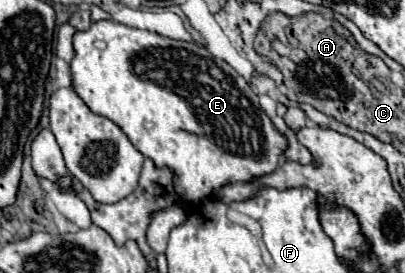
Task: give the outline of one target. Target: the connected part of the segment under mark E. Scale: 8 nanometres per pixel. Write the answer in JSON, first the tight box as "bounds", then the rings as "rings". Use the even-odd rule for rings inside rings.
{"bounds":[70,20,288,202],"rings":[[[98,20],[92,22],[88,30],[76,30],[72,46],[74,58],[70,62],[70,74],[74,92],[94,114],[118,124],[128,140],[150,158],[156,168],[170,168],[174,172],[174,190],[184,200],[198,202],[210,198],[226,184],[252,182],[278,168],[288,148],[286,138],[260,108],[252,86],[204,46],[134,30],[114,20]]]}

